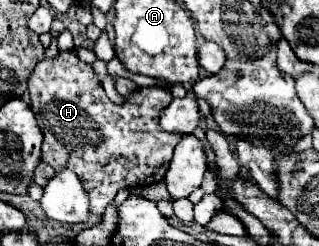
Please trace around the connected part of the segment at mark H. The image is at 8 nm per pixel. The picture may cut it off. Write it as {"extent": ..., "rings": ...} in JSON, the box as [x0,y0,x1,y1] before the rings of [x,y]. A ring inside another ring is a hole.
{"extent":[27,50,185,218],"rings":[[[73,50],[59,52],[57,58],[41,60],[35,66],[27,90],[37,124],[45,136],[43,162],[55,170],[73,170],[91,198],[91,214],[101,218],[119,190],[161,182],[169,168],[171,154],[185,134],[165,132],[159,126],[161,110],[173,100],[171,92],[139,88],[125,98],[123,104],[113,104],[91,70],[93,68],[81,62]],[[57,70],[73,72],[67,72],[57,82]]]}

